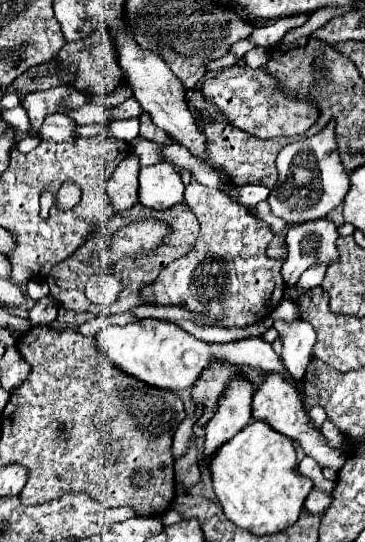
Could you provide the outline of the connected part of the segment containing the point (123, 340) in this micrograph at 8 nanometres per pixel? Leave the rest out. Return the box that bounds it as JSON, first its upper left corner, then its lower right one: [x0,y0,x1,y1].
[97,319,291,391]

